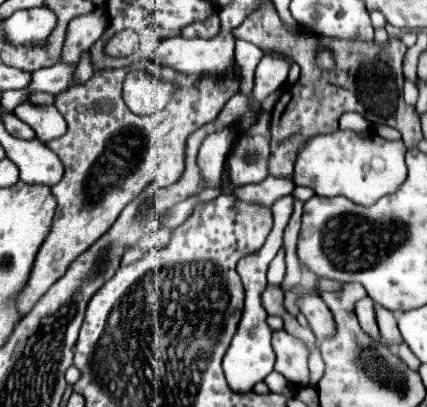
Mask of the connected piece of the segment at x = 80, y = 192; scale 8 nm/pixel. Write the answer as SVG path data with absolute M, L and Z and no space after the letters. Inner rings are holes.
M127 69L101 71L85 85L73 87L55 97L55 107L67 121L67 133L49 141L47 147L63 159L65 175L51 187L57 197L53 229L41 245L29 283L17 301L17 311L21 315L29 313L37 299L115 223L123 207L151 181L157 181L159 187L167 187L181 177L187 137L205 123L211 123L239 89L239 69L225 79L181 75L177 77L177 93L171 97L169 105L159 113L139 117L129 111L121 97L125 75ZM105 99L111 103L111 109L97 109L97 101ZM79 105L85 105L87 109L77 113Z

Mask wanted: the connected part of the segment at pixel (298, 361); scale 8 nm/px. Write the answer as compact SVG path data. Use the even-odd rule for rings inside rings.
M285 329L273 331L273 351L277 355L275 371L279 371L291 385L307 387L309 385L309 347L287 333Z

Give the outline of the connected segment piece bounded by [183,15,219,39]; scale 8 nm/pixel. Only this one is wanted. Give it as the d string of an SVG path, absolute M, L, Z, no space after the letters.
M213 15L209 21L205 23L195 23L195 25L189 25L183 29L183 37L213 37L217 35L219 31L219 19L217 15Z

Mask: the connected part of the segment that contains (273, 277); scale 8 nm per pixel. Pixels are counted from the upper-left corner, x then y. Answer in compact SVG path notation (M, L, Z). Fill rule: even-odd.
M285 247L271 261L269 271L267 271L267 281L273 285L279 285L283 281L283 277L285 277Z

